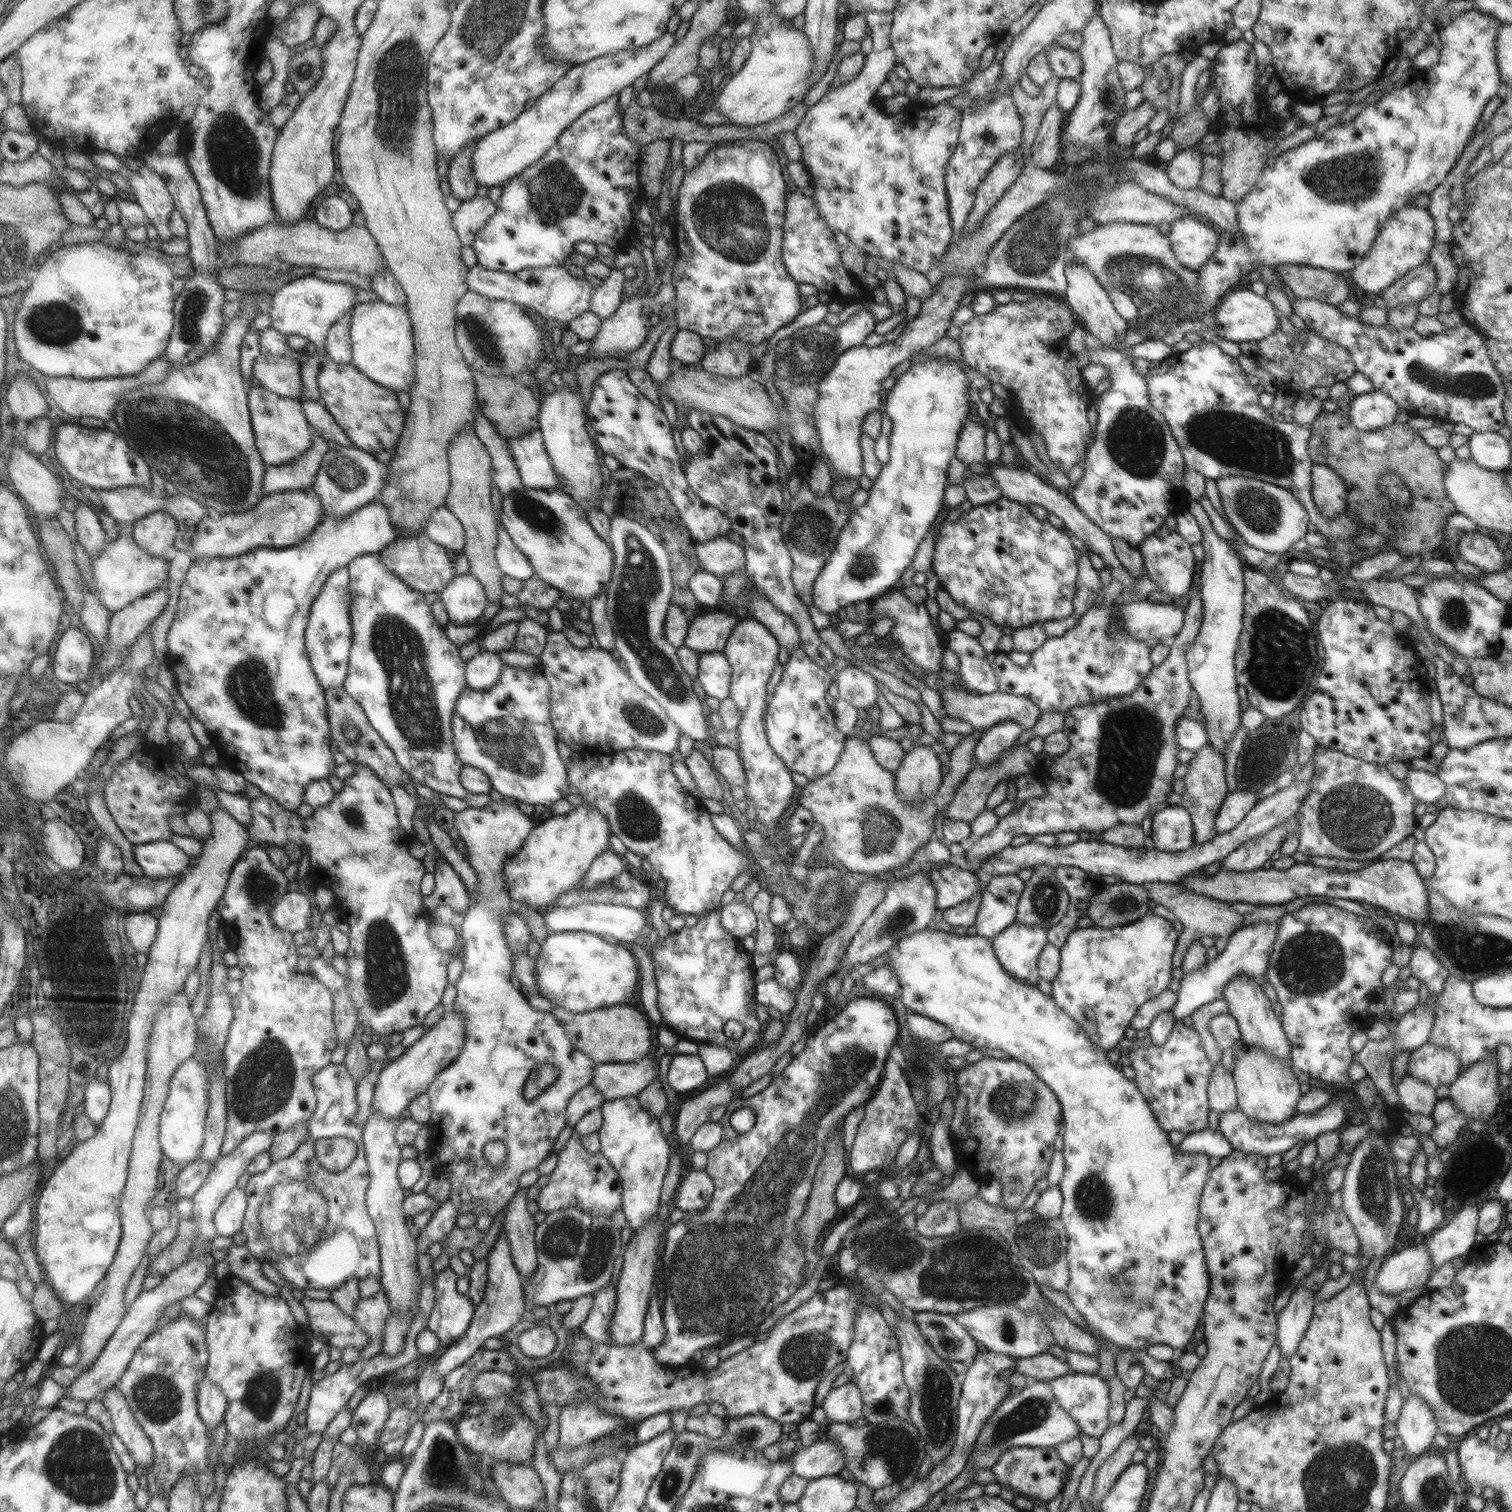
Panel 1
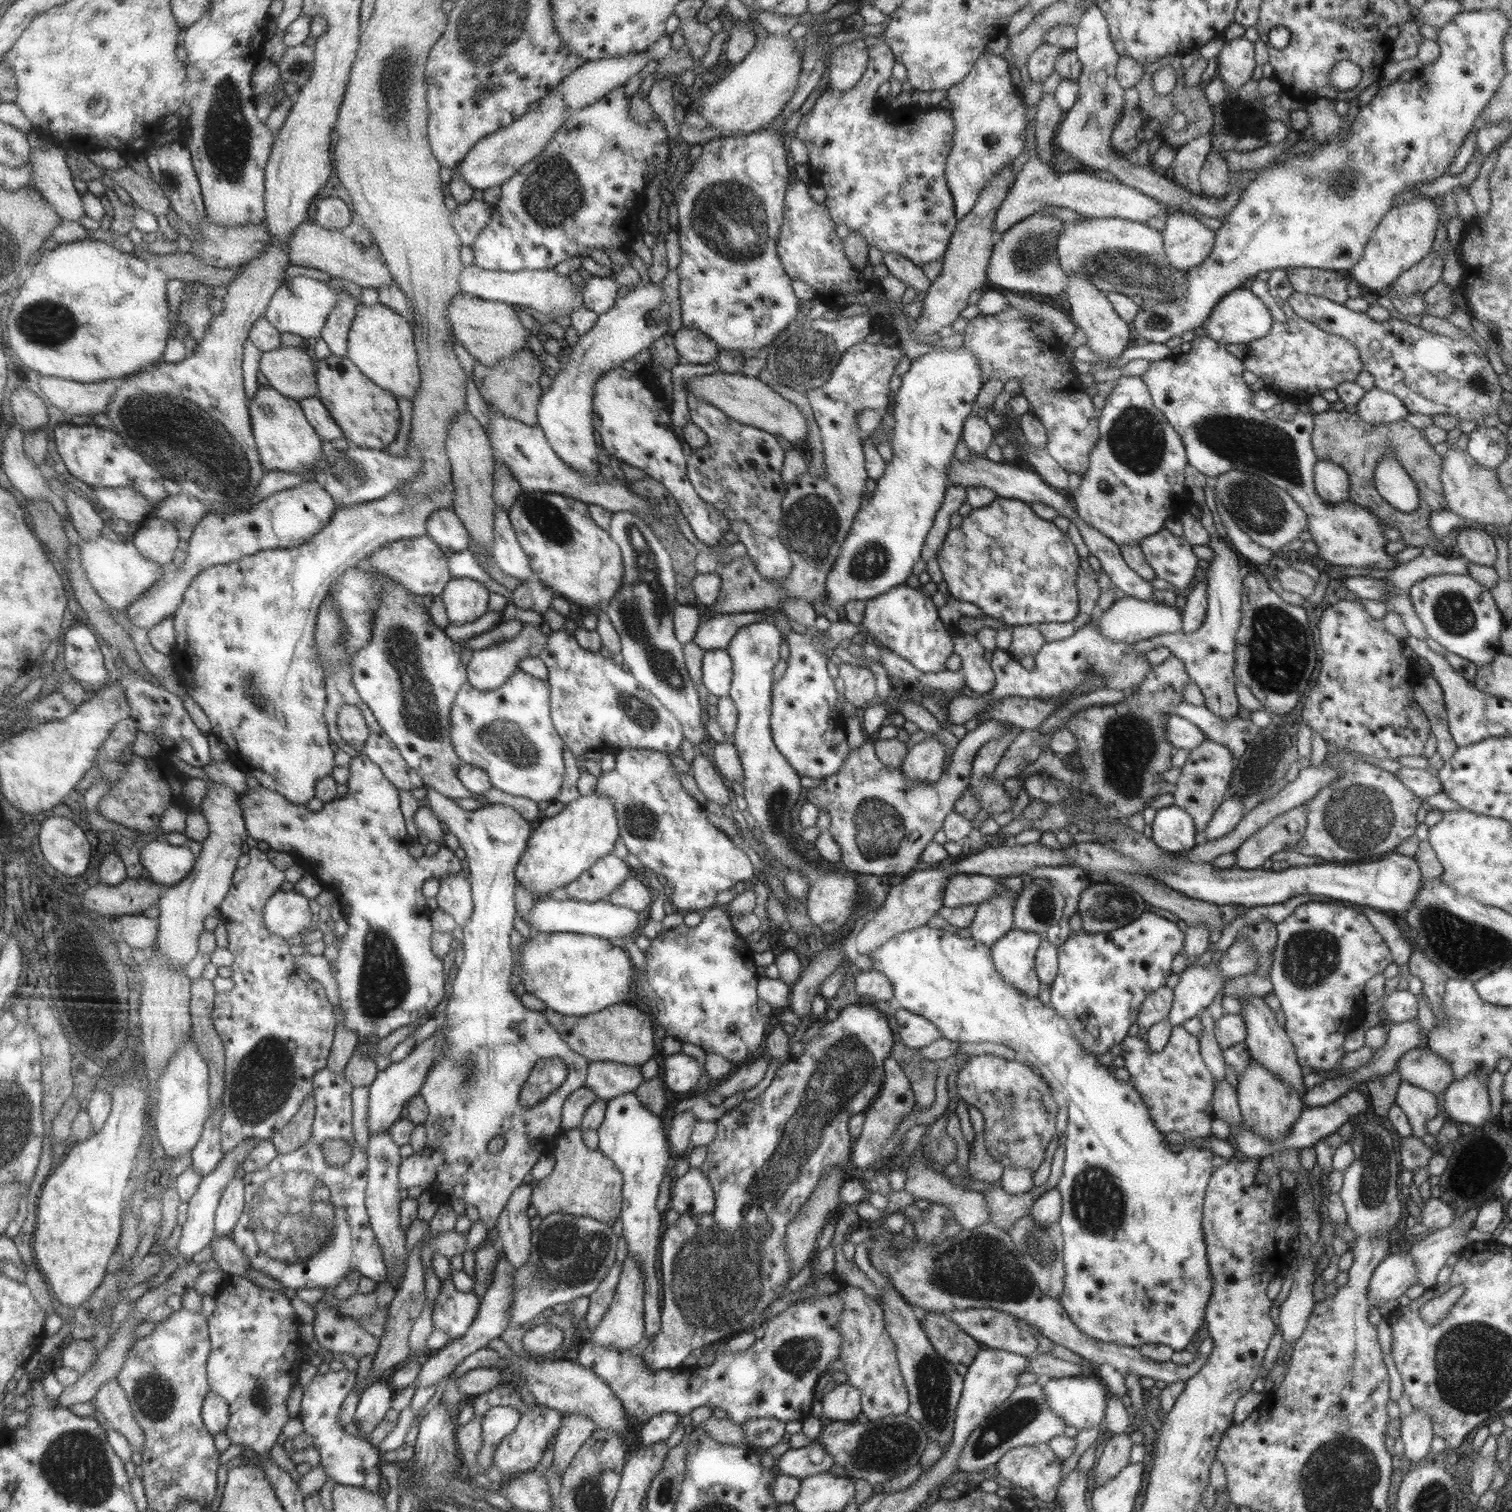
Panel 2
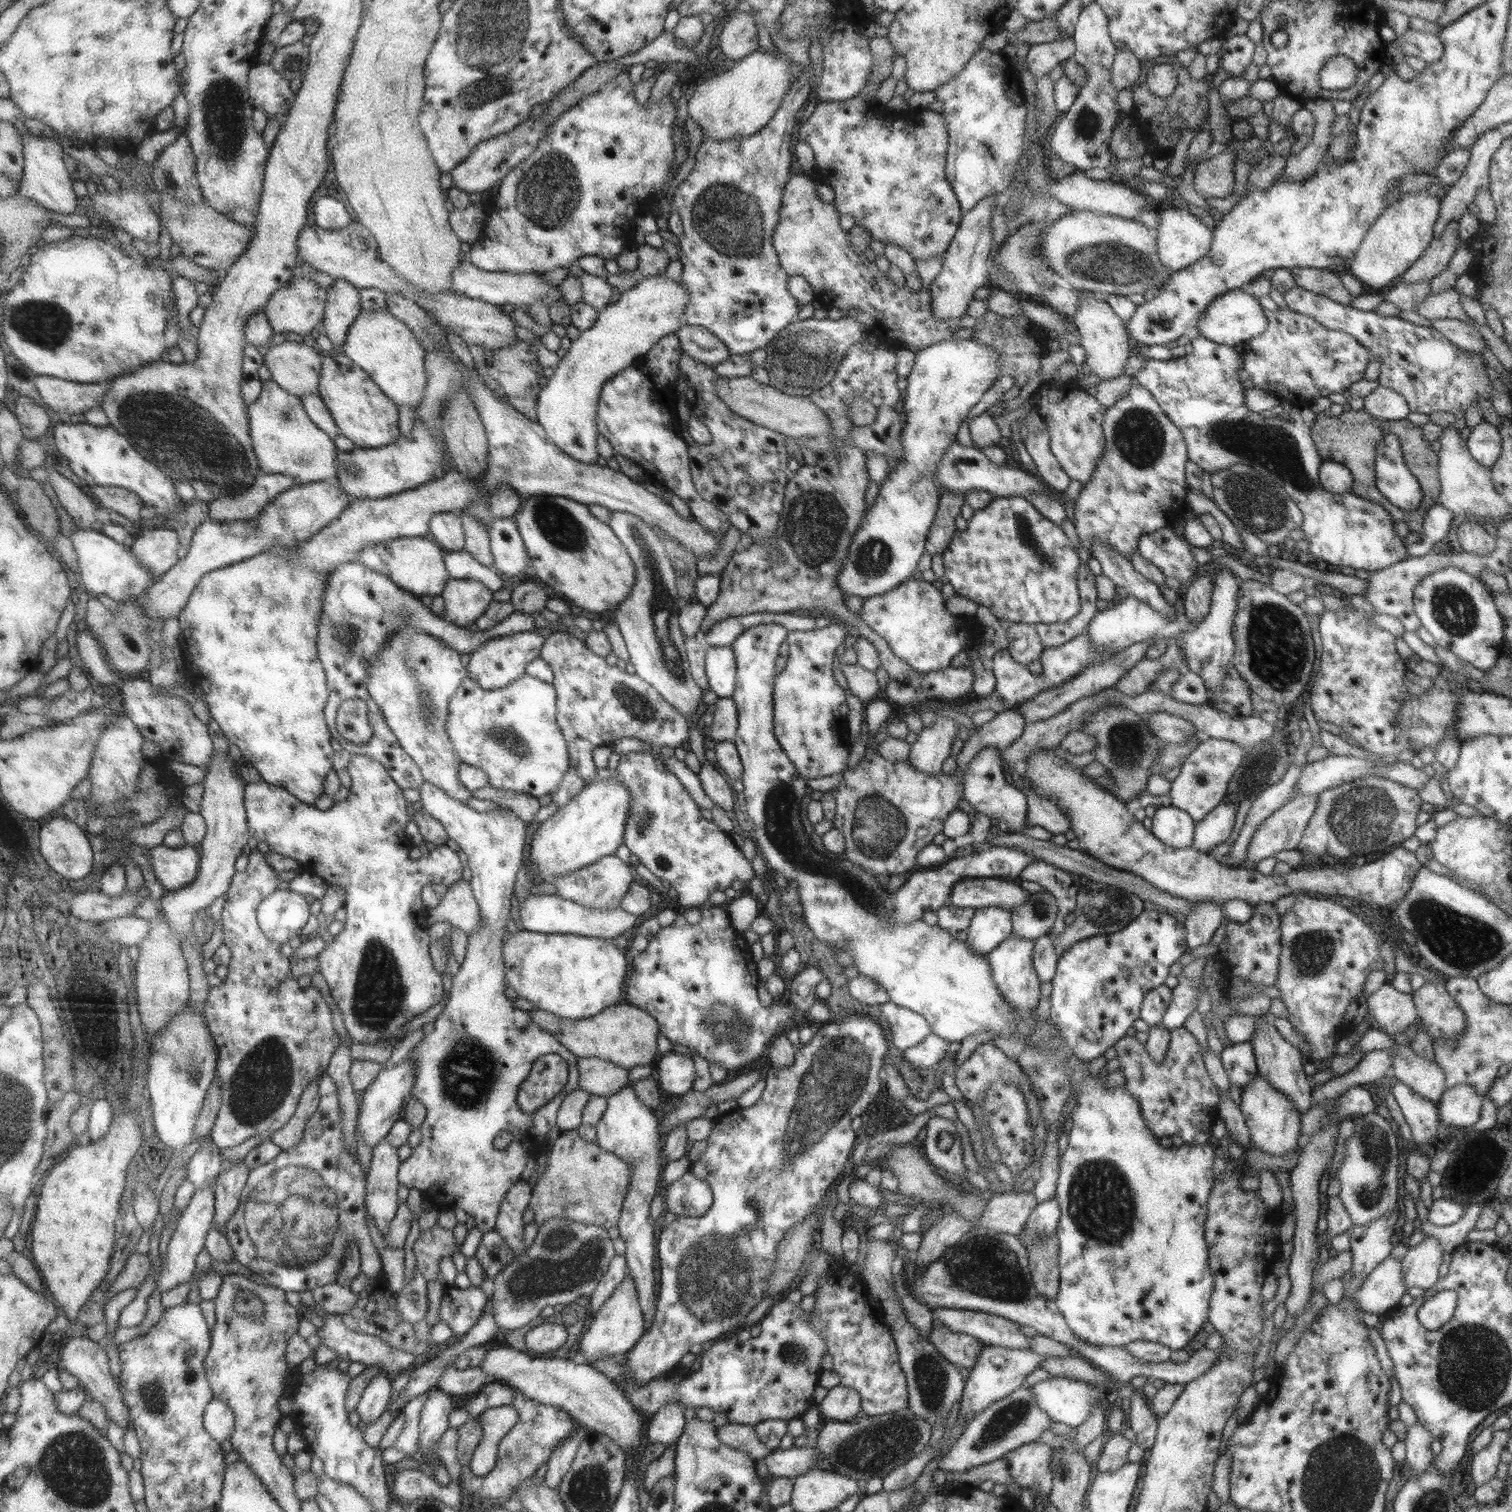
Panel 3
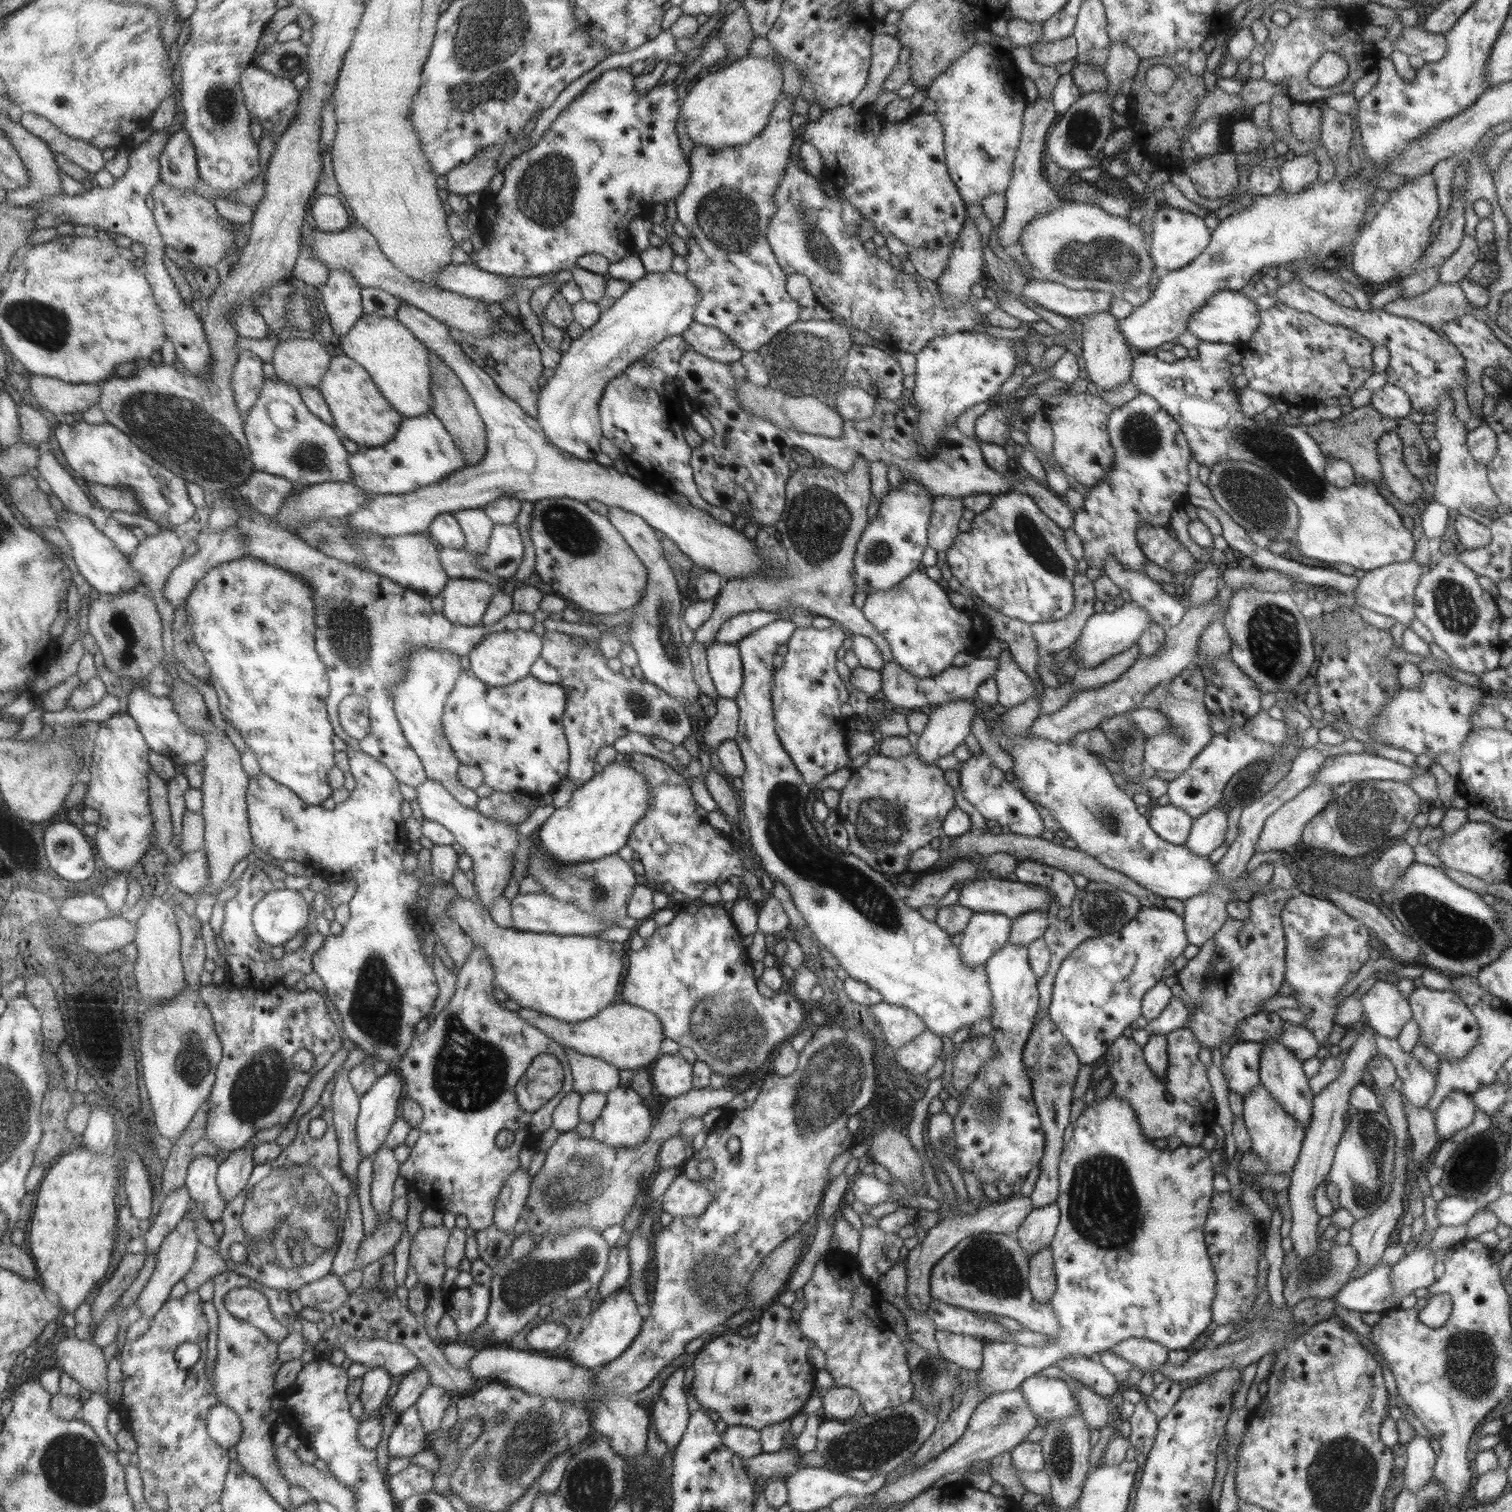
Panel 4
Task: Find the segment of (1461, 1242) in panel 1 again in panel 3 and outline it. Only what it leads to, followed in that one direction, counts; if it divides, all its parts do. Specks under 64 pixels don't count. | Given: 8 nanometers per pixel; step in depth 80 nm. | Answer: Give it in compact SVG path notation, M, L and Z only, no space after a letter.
M1426 1234L1421 1242L1408 1247L1400 1260L1405 1290L1417 1287L1427 1291L1437 1283L1442 1252L1437 1238Z

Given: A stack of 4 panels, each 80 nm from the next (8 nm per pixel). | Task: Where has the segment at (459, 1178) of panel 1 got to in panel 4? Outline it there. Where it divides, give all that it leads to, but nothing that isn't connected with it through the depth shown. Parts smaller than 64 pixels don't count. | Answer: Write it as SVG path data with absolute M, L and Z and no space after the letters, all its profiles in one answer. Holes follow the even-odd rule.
M425 779L416 789L417 804L419 805L422 818L433 820L437 824L445 827L455 843L457 843L464 853L471 859L471 869L473 871L472 885L479 898L480 905L489 912L494 900L503 894L507 880L512 876L513 856L517 850L519 839L522 838L517 834L516 825L509 822L501 822L495 818L482 816L476 809L465 808L460 806L445 791L443 786L434 780ZM473 947L465 962L458 967L454 993L446 999L446 1005L435 1014L433 1023L426 1031L410 1042L398 1064L407 1098L416 1101L422 1108L417 1140L410 1148L406 1160L398 1166L398 1174L404 1178L408 1188L415 1190L425 1206L442 1213L449 1211L465 1216L469 1228L475 1232L492 1224L498 1192L512 1170L519 1166L519 1148L537 1143L538 1136L552 1127L551 1115L561 1096L574 1091L568 1060L562 1046L535 1026L527 1024L515 1011L503 1008L493 997L493 984L494 972L488 954L479 947ZM538 1054L552 1054L561 1063L561 1093L537 1110L525 1112L517 1104L513 1087ZM503 1129L510 1130L514 1139L507 1148L499 1149L494 1145L494 1138Z

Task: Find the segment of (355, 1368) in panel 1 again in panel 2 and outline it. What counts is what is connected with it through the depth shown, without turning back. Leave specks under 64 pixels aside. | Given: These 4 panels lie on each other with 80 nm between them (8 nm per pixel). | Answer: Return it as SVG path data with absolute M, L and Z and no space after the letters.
M329 1369L324 1374L315 1374L302 1392L300 1401L301 1424L303 1433L312 1439L312 1445L320 1454L320 1463L326 1475L336 1484L356 1486L372 1493L385 1492L385 1484L379 1472L377 1463L379 1451L367 1439L348 1435L339 1425L339 1411L341 1403L357 1385L356 1370Z

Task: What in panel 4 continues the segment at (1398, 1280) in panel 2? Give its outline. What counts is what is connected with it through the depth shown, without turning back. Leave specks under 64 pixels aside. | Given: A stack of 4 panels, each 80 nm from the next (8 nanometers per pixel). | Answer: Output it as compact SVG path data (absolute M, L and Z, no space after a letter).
M1377 1263L1361 1277L1349 1280L1331 1298L1335 1306L1358 1313L1383 1313L1390 1309L1393 1288L1389 1284L1389 1264Z

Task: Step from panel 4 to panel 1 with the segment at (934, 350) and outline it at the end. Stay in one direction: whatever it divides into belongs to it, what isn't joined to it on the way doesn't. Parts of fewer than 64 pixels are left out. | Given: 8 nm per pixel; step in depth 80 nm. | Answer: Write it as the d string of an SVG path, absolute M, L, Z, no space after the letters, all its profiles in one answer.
M933 356L923 363L910 365L906 372L895 379L893 388L883 393L881 410L892 422L888 437L889 461L872 480L867 502L851 512L847 524L839 530L829 558L814 578L811 598L816 610L830 615L841 606L875 600L891 588L901 572L910 566L919 542L931 530L931 524L944 505L944 488L948 482L945 471L955 454L959 431L965 420L970 418L969 388L970 383L956 361Z

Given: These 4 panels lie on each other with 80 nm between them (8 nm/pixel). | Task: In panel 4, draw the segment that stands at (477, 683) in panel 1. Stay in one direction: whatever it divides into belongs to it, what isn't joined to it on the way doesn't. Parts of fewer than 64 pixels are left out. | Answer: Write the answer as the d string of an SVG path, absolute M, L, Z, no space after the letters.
M503 630L487 636L468 654L469 669L485 686L505 686L522 678L530 678L530 666L541 656L542 638L529 630Z

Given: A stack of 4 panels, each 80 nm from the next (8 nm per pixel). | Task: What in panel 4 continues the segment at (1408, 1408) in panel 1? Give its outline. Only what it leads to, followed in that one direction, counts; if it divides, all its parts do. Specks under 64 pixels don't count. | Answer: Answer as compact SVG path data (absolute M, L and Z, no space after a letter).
M1413 1435L1404 1446L1406 1461L1404 1466L1404 1488L1410 1491L1422 1489L1432 1478L1436 1455L1427 1437Z

